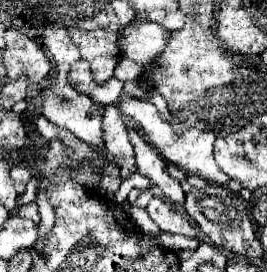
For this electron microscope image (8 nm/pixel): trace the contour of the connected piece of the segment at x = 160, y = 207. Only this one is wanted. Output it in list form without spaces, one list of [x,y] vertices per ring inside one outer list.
[[[153,198],[147,206],[147,212],[151,216],[151,220],[161,228],[161,230],[167,230],[167,232],[173,232],[173,234],[183,234],[183,236],[189,236],[189,238],[197,238],[197,230],[193,228],[191,220],[177,212],[171,204],[167,204],[165,200],[161,198]]]

